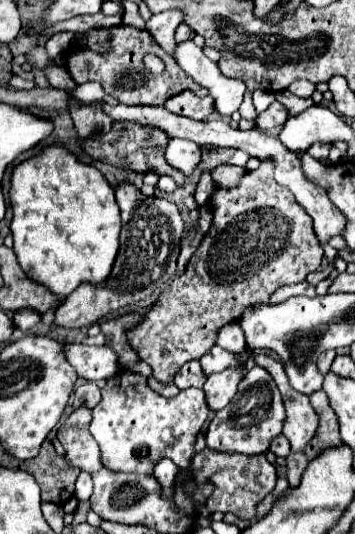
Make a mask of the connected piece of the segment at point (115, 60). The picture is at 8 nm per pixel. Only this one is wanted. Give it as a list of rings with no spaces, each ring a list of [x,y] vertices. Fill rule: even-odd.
[[[126,24],[120,26],[112,26],[108,28],[108,50],[94,50],[86,44],[74,44],[64,52],[64,68],[68,70],[68,74],[74,78],[76,84],[84,84],[88,80],[96,80],[102,84],[104,92],[112,98],[116,98],[122,104],[154,104],[154,106],[162,106],[170,96],[182,92],[182,90],[192,90],[198,96],[206,96],[206,90],[200,88],[176,62],[174,58],[170,58],[156,42],[154,38],[146,32],[146,30],[138,30]],[[146,52],[152,52],[156,56],[160,56],[166,64],[164,74],[154,76],[150,74],[144,64],[142,64],[142,56]]]

